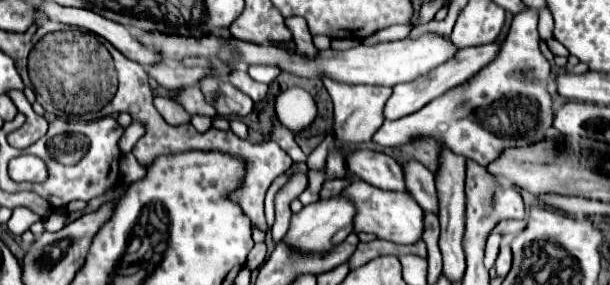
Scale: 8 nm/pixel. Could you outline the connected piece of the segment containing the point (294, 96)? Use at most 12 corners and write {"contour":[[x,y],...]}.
{"contour":[[290,87],[276,97],[276,115],[292,135],[316,119],[308,91]]}

